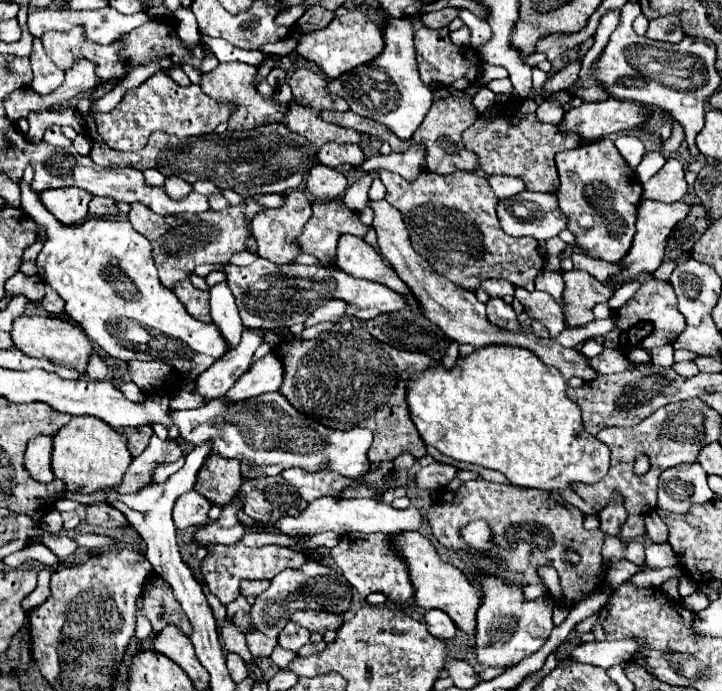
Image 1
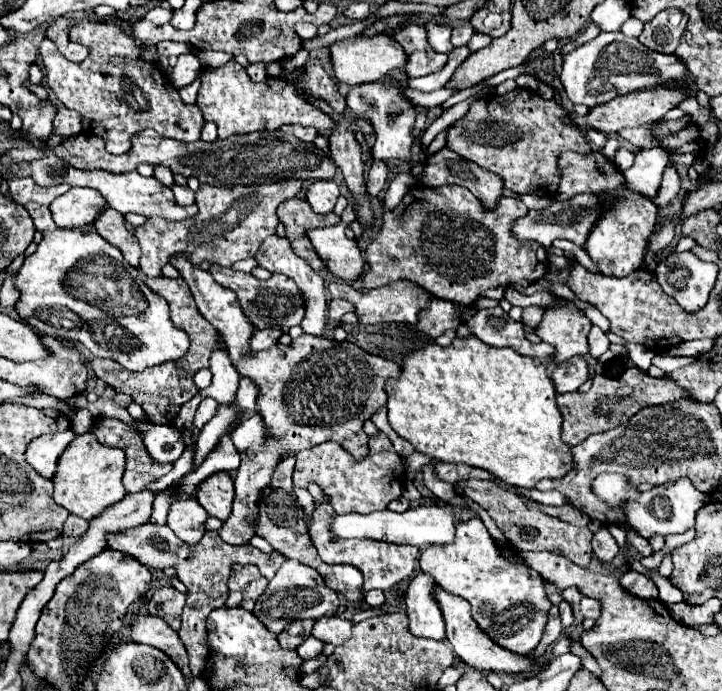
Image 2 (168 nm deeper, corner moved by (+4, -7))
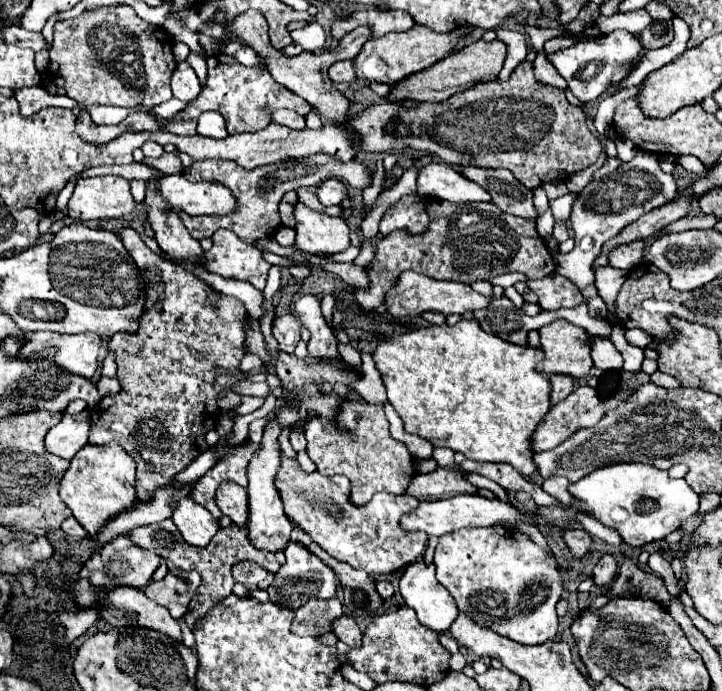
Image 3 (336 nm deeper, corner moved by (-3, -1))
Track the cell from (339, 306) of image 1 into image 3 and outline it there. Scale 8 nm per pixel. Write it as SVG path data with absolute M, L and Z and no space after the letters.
M427 199L425 203L425 211L431 219L427 231L423 231L421 235L409 235L407 231L393 231L383 235L377 245L375 245L375 257L373 261L367 265L367 275L371 279L369 289L355 289L353 297L355 301L363 307L363 309L377 309L383 303L383 297L387 293L387 289L395 283L395 275L399 277L399 273L413 269L417 273L423 273L431 279L443 279L443 281L455 281L455 283L465 283L471 285L475 281L489 281L497 275L505 275L505 273L523 273L529 279L541 279L547 277L555 271L555 259L551 255L551 251L547 249L545 241L539 237L537 229L535 229L535 219L523 219L523 217L515 217L509 213L499 211L493 203L465 203L465 205L455 205L451 201L439 201L439 199Z

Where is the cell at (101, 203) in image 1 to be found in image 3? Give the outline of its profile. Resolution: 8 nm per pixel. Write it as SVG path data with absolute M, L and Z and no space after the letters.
M133 227L121 229L121 241L143 273L147 289L147 313L143 315L139 333L119 333L107 345L109 353L115 357L117 379L123 385L123 391L117 397L103 397L91 411L89 443L101 445L107 441L117 441L123 445L123 449L137 463L137 497L147 501L155 487L167 485L167 481L171 481L171 477L179 473L183 465L189 465L199 453L203 453L203 449L209 449L205 435L215 429L215 421L221 415L215 407L217 391L213 389L217 375L211 373L211 369L225 367L227 373L239 371L239 361L245 355L243 325L239 325L239 317L243 317L245 307L235 297L217 297L217 293L211 297L199 277L181 265L159 259Z

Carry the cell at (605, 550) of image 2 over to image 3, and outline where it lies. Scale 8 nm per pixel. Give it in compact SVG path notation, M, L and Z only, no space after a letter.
M603 555L601 561L597 563L597 567L593 569L593 581L597 585L607 585L611 583L611 579L617 575L617 561L613 555Z

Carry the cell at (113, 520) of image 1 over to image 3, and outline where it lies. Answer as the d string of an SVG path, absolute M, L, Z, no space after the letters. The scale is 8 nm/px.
M171 519L159 523L159 525L147 525L147 527L137 527L129 533L129 539L141 547L141 549L147 549L155 555L159 555L161 559L165 561L171 561L175 563L179 569L183 571L199 571L201 573L201 587L199 587L199 593L197 597L191 599L189 603L189 609L185 613L185 623L189 629L195 629L195 623L199 619L205 617L205 613L209 613L209 609L213 609L221 599L225 599L227 595L231 595L233 591L233 575L231 575L231 567L239 561L255 561L259 565L263 565L267 571L271 573L277 573L279 571L279 563L275 559L275 555L271 551L265 551L265 549L255 549L249 541L247 541L247 533L243 527L231 523L229 527L221 527L215 537L211 539L211 543L207 547L191 547L187 545L187 541L183 541L179 529L175 527L175 523Z

